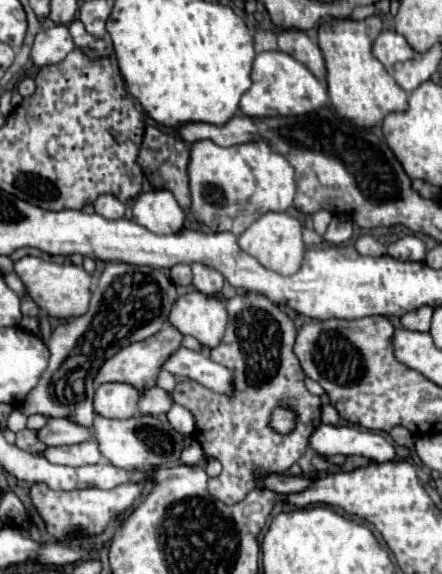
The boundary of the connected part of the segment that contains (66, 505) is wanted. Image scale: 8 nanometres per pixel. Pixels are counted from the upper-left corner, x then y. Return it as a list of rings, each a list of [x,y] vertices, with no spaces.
[[[35,483],[29,489],[29,497],[31,497],[35,511],[43,519],[47,533],[53,535],[55,539],[65,539],[69,533],[73,533],[77,529],[85,531],[87,535],[103,533],[105,525],[113,517],[117,517],[119,513],[125,513],[133,505],[133,501],[139,497],[139,491],[141,491],[141,485],[137,485],[137,483],[117,485],[111,491],[103,491],[97,487],[73,489],[73,491],[53,491],[53,489],[45,487],[43,483]]]

